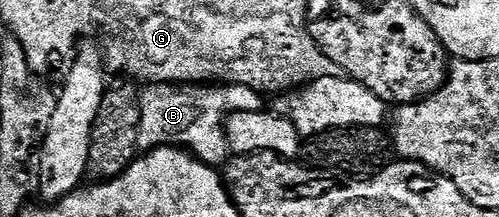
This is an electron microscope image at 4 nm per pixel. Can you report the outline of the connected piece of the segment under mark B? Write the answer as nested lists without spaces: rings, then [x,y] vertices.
[[[205,83],[150,84],[140,90],[139,96],[141,99],[141,140],[146,150],[176,147],[192,153],[204,165],[214,167],[221,167],[221,164],[224,166],[230,160],[228,157],[231,157],[229,138],[225,135],[227,118],[234,113],[259,113],[263,109],[263,105],[261,105],[262,94],[242,85],[217,83],[210,87]]]

